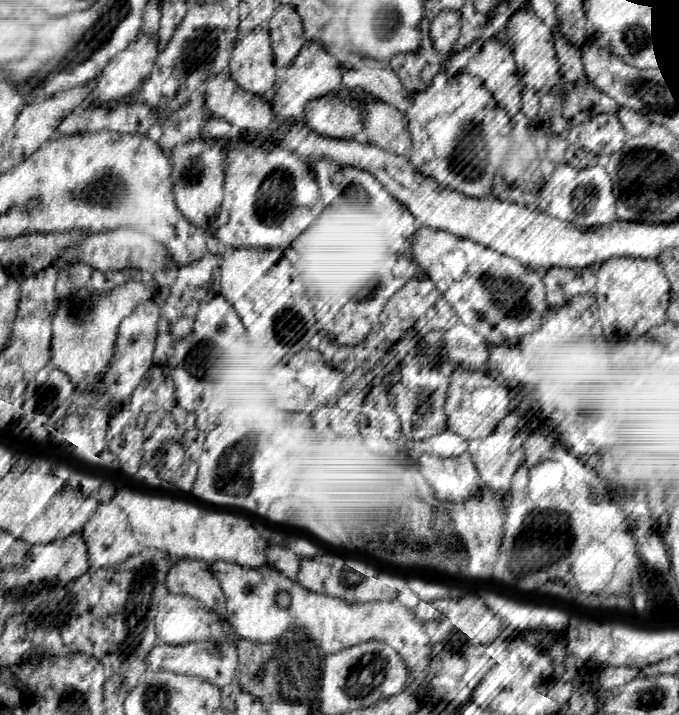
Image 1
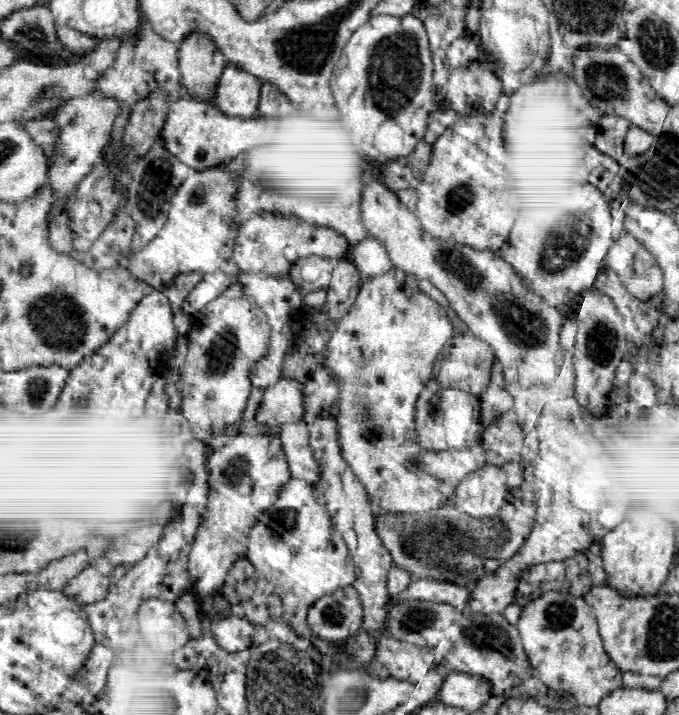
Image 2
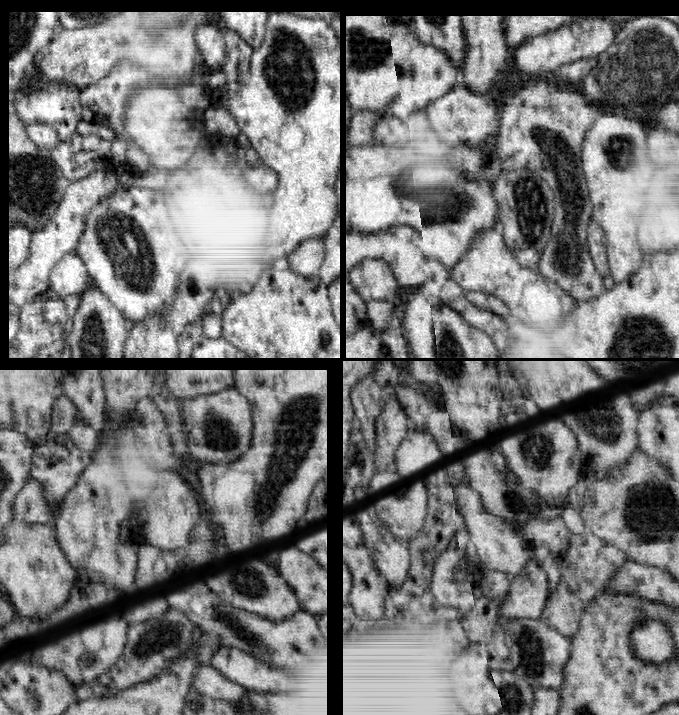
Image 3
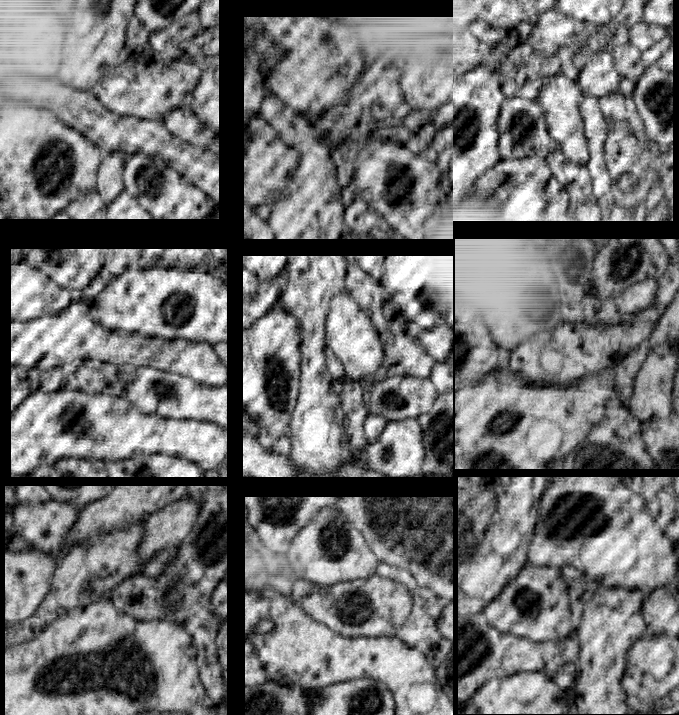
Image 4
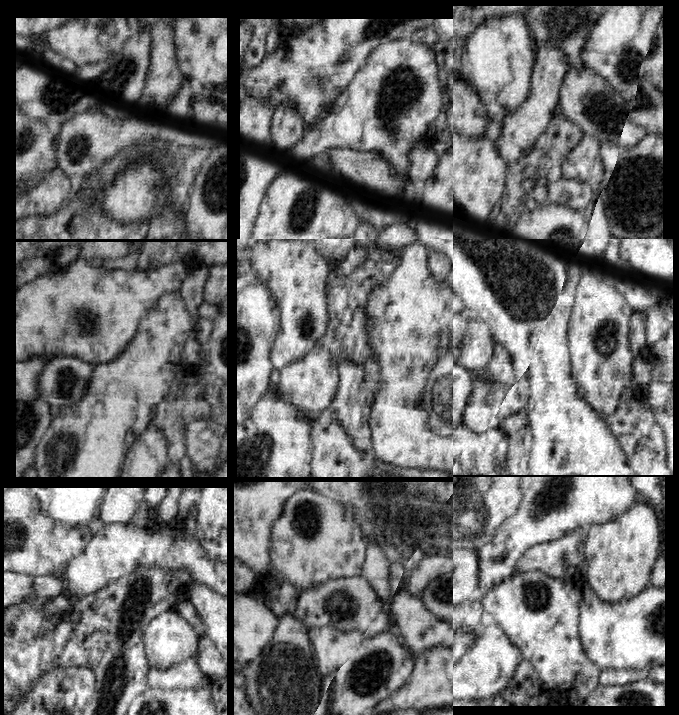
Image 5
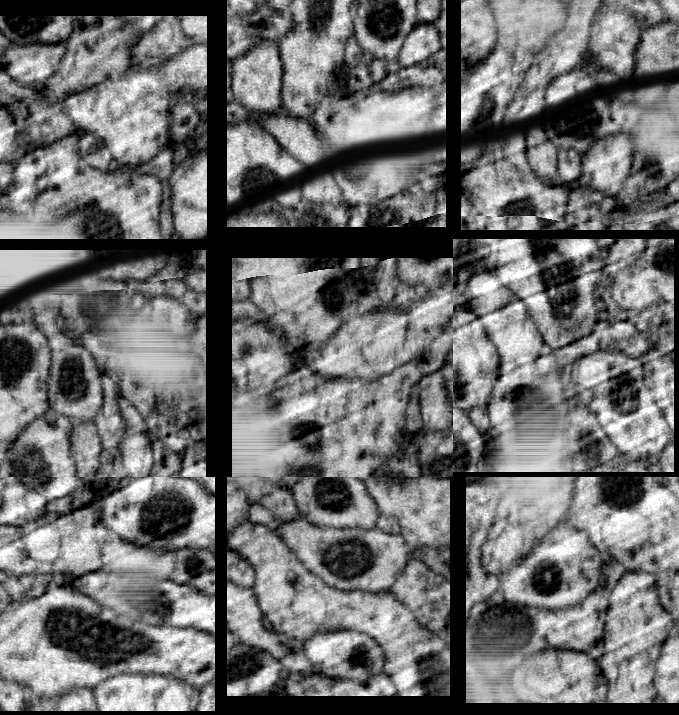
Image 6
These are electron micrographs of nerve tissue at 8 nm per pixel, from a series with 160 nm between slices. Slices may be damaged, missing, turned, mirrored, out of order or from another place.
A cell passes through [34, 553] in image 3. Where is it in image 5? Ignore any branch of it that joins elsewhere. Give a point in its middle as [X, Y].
[621, 552]

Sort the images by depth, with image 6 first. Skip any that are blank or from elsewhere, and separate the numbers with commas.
6, 4, 1, 5, 2, 3

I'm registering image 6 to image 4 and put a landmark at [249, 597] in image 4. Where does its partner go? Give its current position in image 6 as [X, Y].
[243, 545]

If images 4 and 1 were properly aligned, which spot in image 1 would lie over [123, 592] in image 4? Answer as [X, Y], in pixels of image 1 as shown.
[106, 109]

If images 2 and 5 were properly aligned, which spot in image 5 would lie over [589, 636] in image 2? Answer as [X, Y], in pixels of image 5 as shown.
[576, 623]

